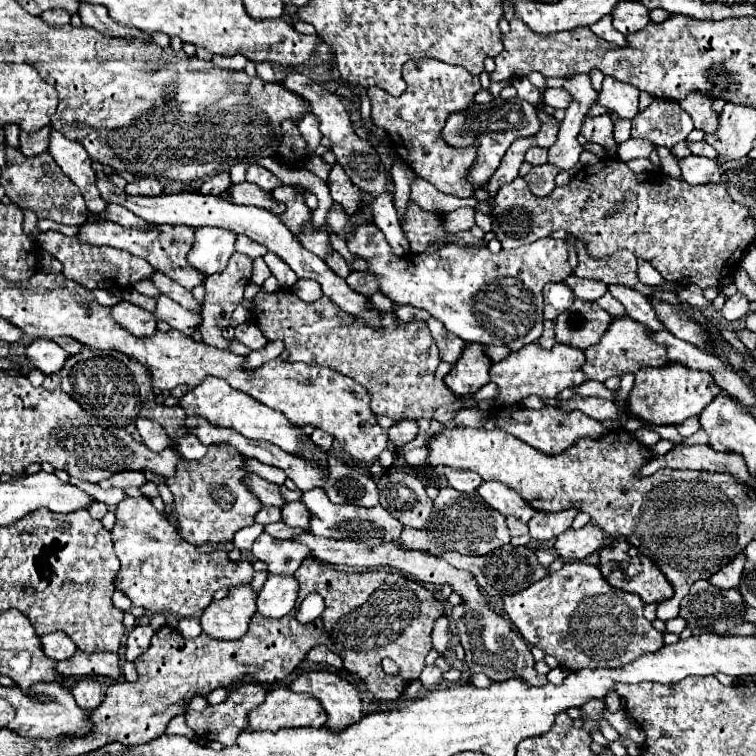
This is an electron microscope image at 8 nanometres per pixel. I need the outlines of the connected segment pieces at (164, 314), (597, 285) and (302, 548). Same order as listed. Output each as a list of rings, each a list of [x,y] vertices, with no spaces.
[[[165,295],[157,297],[157,311],[155,311],[157,321],[167,321],[173,329],[183,331],[185,335],[193,335],[201,323],[201,315],[183,309],[177,301],[167,299]]]
[[[575,275],[567,277],[565,283],[573,289],[573,293],[575,293],[577,299],[591,301],[591,303],[597,301],[599,297],[603,297],[605,291],[607,291],[607,285],[605,285],[605,283],[593,281],[593,279],[579,279],[579,277],[575,277]]]
[[[261,533],[253,543],[253,555],[259,561],[265,561],[269,573],[295,573],[303,559],[311,557],[311,549],[307,545],[299,545],[297,541],[279,541],[267,533]]]

